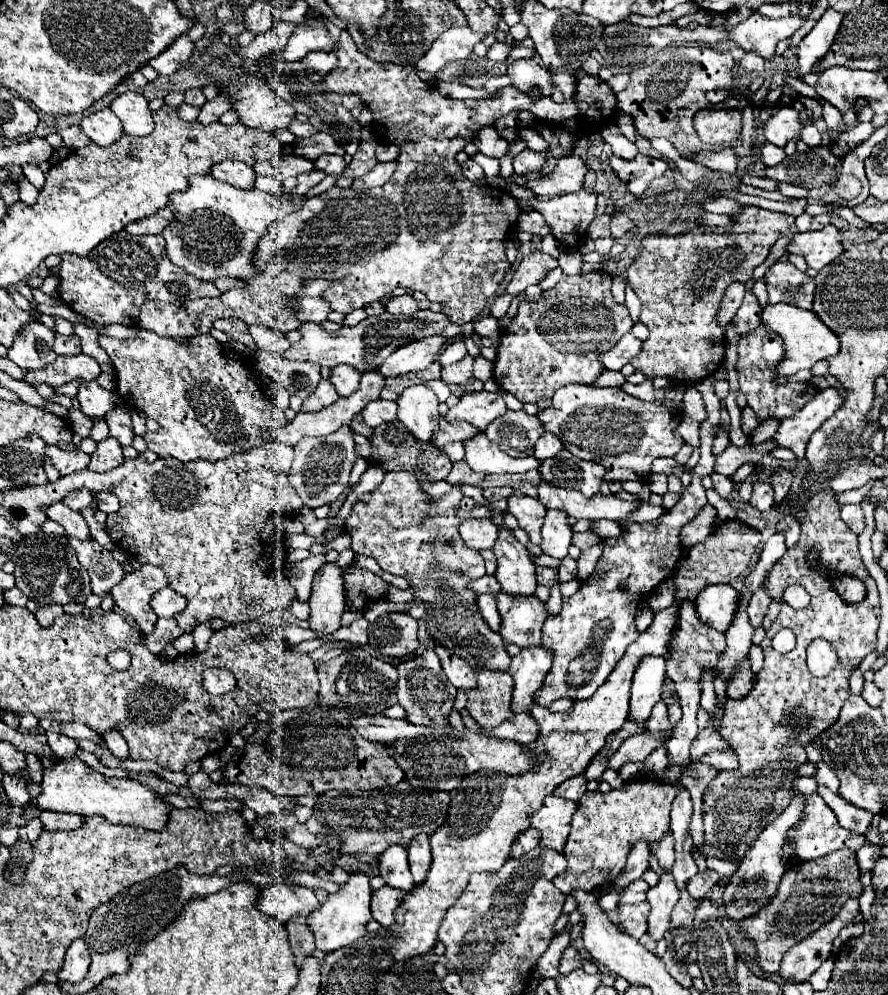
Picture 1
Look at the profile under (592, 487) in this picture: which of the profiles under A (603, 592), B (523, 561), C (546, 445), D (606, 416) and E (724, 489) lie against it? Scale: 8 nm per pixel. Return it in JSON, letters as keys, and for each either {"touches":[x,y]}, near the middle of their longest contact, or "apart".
{"A":"apart","B":"apart","C":{"touches":[553,455]},"D":{"touches":[587,460]},"E":"apart"}

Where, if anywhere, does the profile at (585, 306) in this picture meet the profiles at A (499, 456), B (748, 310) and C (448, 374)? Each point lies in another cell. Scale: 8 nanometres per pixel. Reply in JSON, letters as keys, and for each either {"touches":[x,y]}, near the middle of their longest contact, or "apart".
{"A":"apart","B":"apart","C":"apart"}

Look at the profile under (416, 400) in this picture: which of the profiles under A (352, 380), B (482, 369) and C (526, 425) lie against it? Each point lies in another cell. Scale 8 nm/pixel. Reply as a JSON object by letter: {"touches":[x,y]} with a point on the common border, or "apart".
{"A":"apart","B":"apart","C":"apart"}

